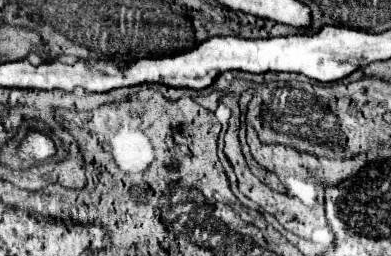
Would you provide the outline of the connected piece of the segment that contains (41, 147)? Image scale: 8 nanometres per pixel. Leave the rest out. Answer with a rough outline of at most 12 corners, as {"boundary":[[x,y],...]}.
{"boundary":[[28,134],[20,158],[42,162],[52,158],[54,142],[42,134]]}

